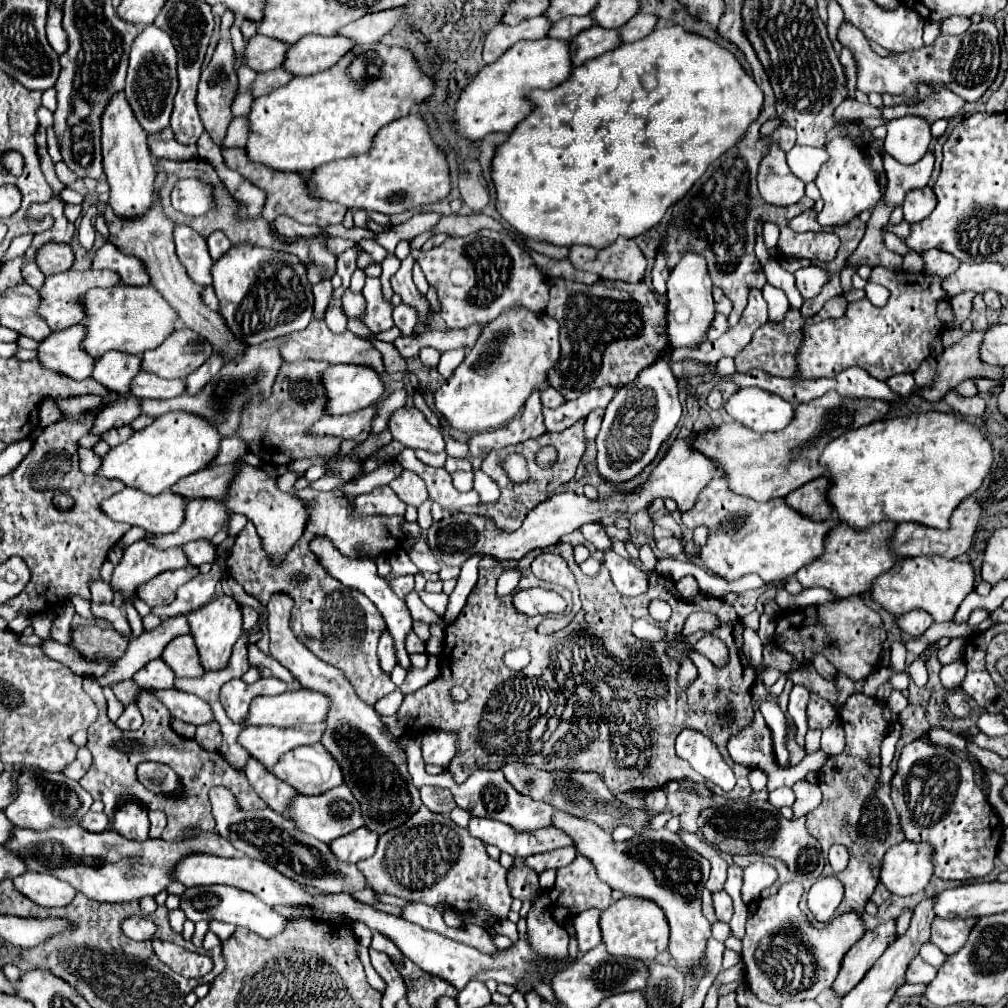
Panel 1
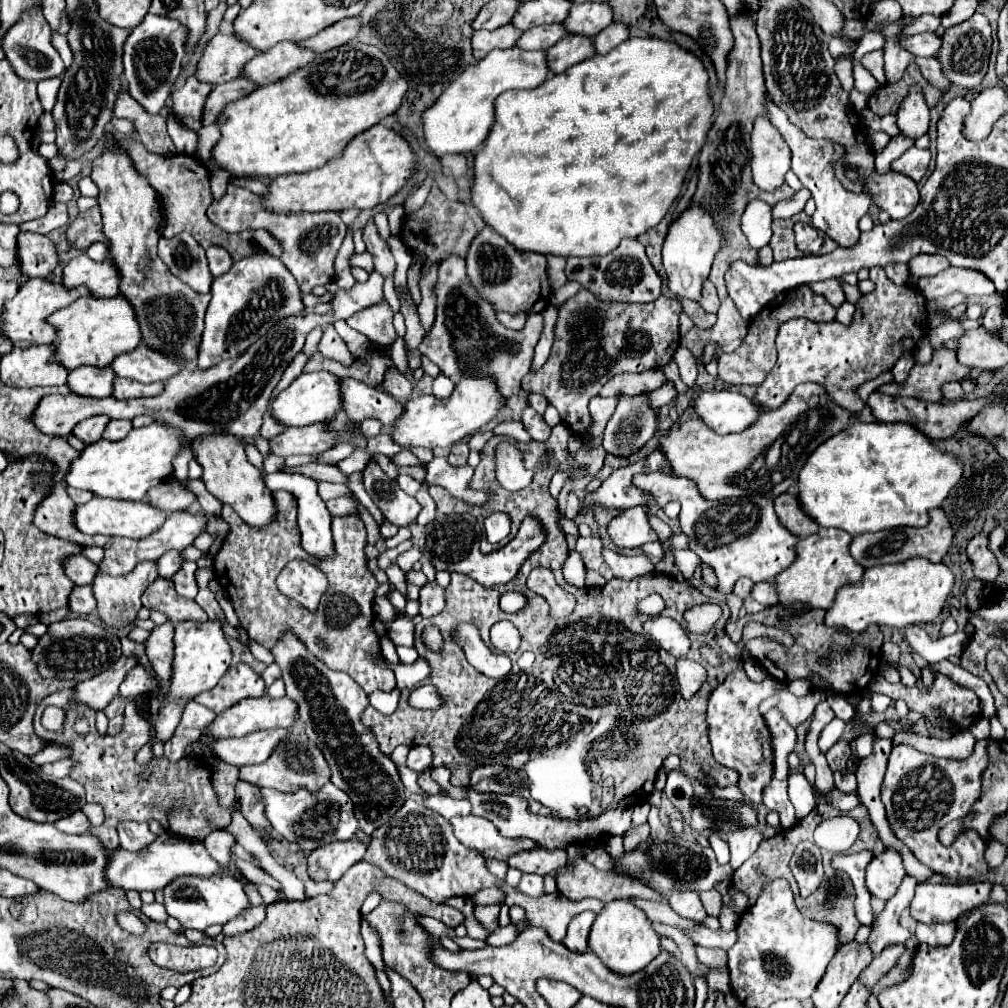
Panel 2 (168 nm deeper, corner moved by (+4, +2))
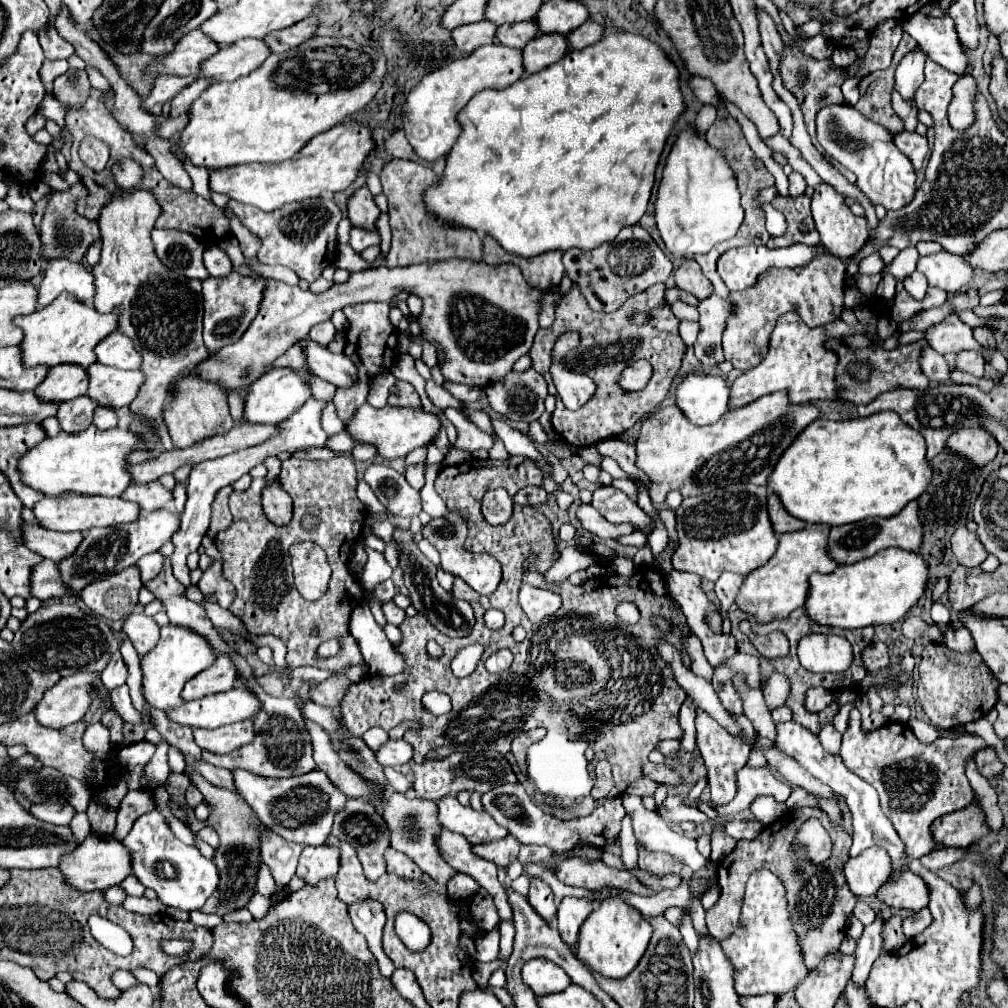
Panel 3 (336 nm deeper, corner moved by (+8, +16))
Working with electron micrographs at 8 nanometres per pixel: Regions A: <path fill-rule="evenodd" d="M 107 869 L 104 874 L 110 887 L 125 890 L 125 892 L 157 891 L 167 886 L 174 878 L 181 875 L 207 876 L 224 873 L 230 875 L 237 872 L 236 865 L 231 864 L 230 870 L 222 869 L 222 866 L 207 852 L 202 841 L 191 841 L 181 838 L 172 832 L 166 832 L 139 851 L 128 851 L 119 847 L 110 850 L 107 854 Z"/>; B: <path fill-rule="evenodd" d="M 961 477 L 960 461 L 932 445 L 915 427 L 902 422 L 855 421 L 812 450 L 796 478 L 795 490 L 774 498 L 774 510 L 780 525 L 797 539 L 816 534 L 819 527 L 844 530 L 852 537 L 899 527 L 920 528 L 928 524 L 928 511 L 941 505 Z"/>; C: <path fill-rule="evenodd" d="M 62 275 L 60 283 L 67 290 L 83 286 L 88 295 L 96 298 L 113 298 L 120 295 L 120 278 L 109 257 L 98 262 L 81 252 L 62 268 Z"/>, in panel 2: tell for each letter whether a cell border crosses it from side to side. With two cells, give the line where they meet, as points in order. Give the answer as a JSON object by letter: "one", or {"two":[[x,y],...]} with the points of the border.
{"A":"one","B":{"two":[[794,490],[799,508],[819,526]]},"C":"one"}

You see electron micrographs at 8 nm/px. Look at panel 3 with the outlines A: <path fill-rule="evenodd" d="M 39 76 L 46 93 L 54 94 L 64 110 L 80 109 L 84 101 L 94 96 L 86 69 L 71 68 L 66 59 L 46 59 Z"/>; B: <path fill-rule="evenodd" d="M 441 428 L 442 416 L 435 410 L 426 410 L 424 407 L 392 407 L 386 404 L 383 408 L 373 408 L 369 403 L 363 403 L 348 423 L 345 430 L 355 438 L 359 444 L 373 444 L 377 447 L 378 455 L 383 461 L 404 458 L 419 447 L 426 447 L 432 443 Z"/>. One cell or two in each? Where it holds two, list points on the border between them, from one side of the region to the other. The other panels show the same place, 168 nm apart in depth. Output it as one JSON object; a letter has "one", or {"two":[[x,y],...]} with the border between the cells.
{"A":{"two":[[69,66],[52,82],[52,92]]},"B":"one"}

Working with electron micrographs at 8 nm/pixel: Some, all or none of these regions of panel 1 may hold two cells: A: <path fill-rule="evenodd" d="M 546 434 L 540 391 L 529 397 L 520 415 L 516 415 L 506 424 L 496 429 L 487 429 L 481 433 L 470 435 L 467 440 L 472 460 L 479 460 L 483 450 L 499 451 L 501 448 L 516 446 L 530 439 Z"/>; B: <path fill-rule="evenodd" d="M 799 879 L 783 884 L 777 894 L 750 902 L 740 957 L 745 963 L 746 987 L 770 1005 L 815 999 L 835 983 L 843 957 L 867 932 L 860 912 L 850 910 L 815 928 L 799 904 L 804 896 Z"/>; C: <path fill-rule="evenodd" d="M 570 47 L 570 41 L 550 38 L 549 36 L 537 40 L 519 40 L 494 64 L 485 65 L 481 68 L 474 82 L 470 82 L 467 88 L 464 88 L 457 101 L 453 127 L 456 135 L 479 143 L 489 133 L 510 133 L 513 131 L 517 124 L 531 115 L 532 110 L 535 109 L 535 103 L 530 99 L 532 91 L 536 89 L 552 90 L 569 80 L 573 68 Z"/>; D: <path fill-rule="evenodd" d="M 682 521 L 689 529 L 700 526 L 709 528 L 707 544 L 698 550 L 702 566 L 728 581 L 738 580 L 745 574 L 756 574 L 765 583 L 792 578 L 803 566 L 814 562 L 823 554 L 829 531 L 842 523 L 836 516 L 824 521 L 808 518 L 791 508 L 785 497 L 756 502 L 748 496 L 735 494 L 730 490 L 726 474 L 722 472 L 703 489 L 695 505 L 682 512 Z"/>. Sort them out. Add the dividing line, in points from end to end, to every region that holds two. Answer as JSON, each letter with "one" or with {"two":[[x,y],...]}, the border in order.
{"A":"one","B":"one","C":"one","D":"one"}

